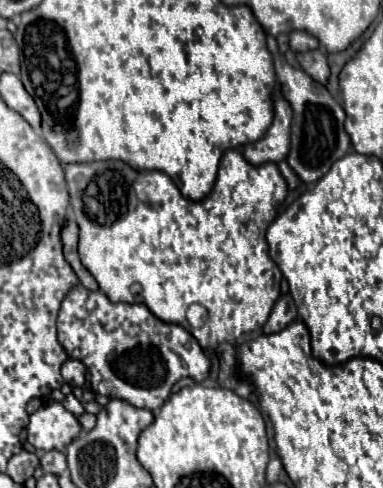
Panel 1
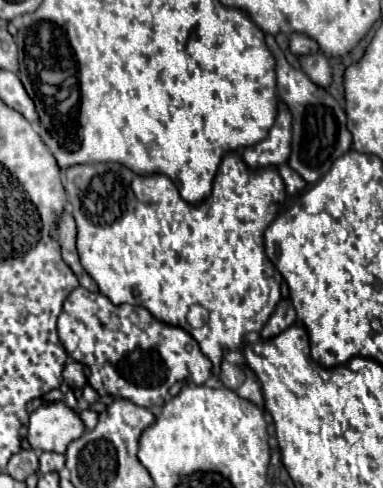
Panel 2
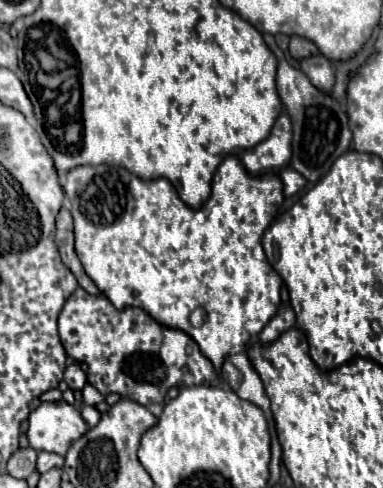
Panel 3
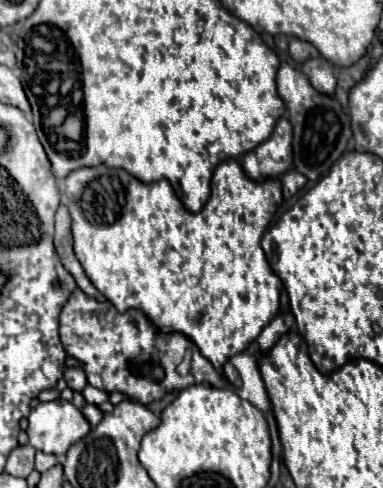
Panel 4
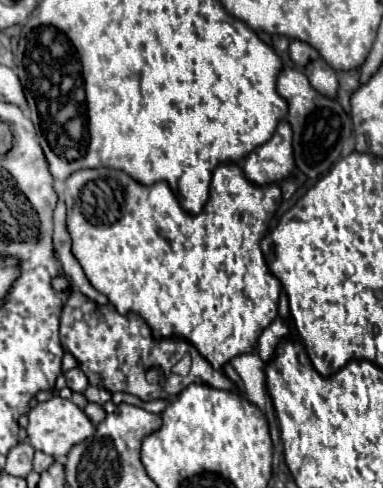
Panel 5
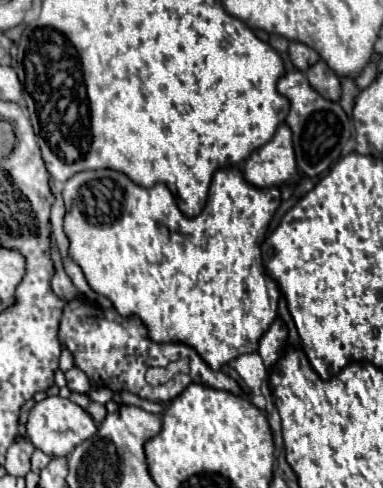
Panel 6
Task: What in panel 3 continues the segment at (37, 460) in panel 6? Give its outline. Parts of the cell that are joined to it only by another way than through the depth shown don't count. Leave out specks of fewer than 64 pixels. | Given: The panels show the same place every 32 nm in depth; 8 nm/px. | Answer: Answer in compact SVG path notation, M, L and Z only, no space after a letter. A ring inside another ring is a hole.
M38 452L38 462L36 462L36 470L38 472L48 472L50 468L62 466L64 458L60 458L58 454L50 454L50 452Z

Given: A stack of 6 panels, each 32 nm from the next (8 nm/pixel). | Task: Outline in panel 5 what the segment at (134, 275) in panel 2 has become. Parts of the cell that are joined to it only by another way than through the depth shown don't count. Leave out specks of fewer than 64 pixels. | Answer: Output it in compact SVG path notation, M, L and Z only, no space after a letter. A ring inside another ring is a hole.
M224 164L218 166L210 184L210 198L204 206L204 210L198 216L190 216L186 214L176 196L172 194L170 186L166 182L156 182L152 186L142 186L136 180L132 180L128 174L120 172L120 170L110 170L110 168L96 168L96 170L78 170L74 172L68 180L66 180L66 188L64 188L64 202L68 208L66 214L66 230L72 238L72 254L74 258L80 262L86 278L90 280L90 284L104 294L114 308L124 314L124 312L136 312L140 314L146 324L152 328L152 336L156 336L156 340L164 340L164 338L182 338L186 342L190 342L192 346L196 346L196 350L210 362L210 366L214 370L222 370L224 364L228 364L234 356L246 354L256 350L258 344L258 336L260 332L278 316L278 298L280 298L280 282L270 274L262 250L260 250L260 240L264 238L268 224L274 216L274 212L280 206L280 186L278 184L268 184L268 186L258 186L252 184L242 170L236 164Z

